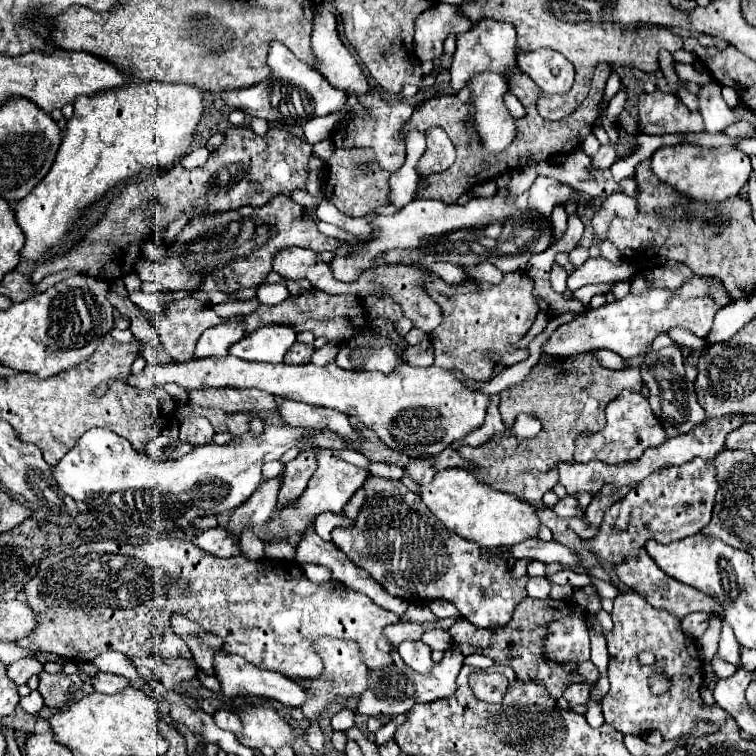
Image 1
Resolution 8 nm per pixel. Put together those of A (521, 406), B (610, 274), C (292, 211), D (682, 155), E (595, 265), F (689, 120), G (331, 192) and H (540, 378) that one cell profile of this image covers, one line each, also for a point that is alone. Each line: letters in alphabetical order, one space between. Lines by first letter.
A H
B E
C
D
F
G

